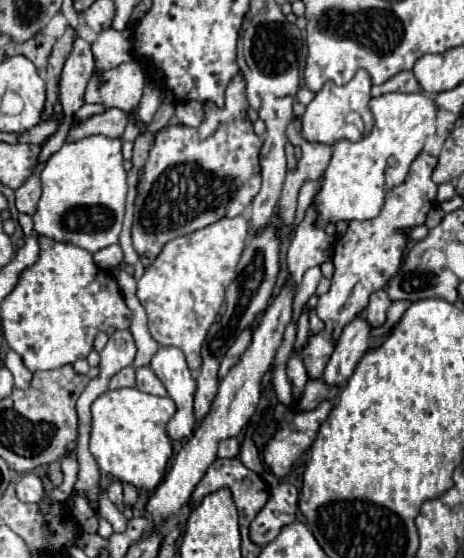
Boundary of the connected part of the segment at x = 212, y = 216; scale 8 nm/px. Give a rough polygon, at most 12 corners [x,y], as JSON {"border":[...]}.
{"border":[[238,74],[198,128],[156,134],[132,246],[242,214],[262,140]]}

